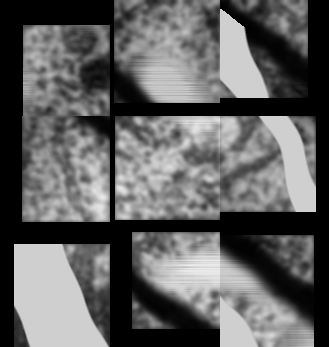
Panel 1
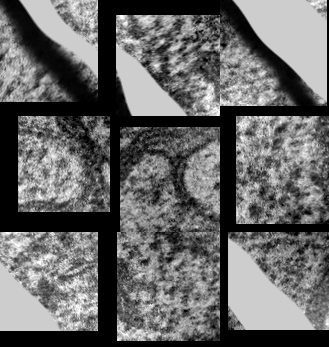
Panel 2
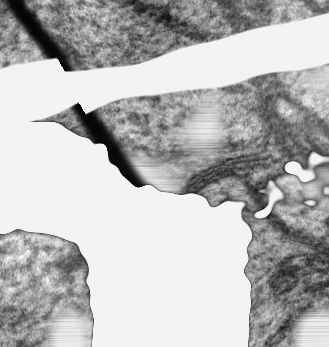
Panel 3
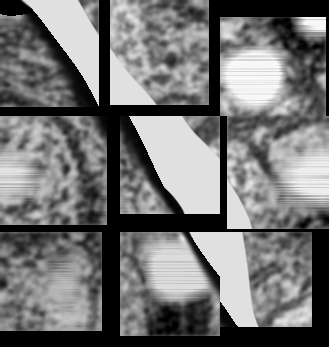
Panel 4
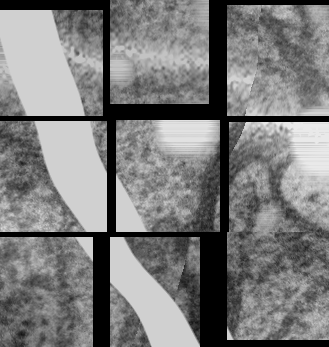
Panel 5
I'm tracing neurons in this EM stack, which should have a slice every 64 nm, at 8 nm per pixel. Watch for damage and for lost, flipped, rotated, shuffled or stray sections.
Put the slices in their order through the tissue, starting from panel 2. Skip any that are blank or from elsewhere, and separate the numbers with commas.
2, 5, 3, 4, 1

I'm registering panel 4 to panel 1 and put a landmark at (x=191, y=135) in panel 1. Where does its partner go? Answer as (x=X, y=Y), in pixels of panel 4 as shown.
(x=0, y=34)

